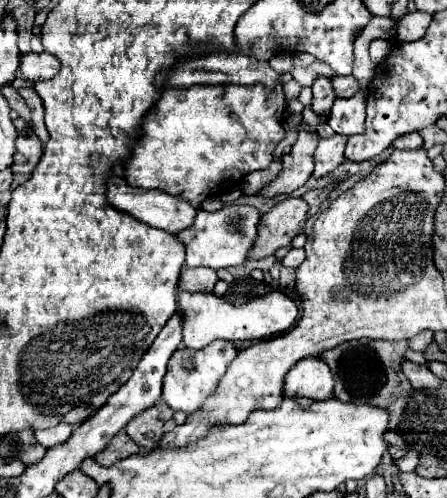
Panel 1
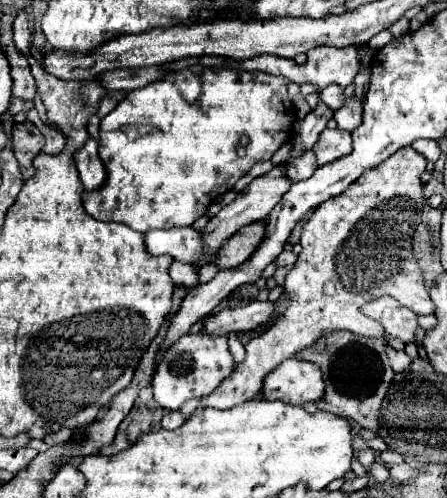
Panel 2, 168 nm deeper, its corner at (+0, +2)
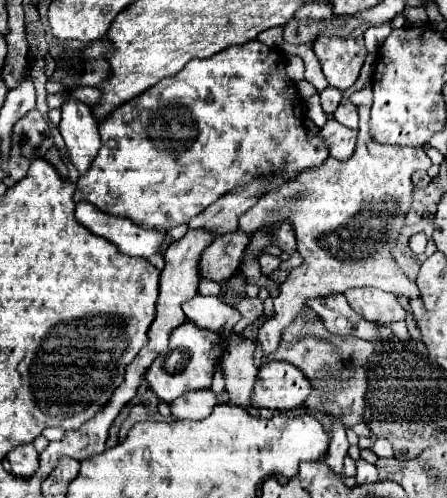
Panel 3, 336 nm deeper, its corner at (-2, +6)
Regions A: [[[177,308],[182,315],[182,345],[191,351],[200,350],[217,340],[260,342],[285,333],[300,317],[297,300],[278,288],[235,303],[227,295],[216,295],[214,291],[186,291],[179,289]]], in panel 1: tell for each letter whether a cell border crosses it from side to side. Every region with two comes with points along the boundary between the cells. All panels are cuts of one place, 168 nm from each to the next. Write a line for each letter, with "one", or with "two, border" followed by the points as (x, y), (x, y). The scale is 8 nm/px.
A: one

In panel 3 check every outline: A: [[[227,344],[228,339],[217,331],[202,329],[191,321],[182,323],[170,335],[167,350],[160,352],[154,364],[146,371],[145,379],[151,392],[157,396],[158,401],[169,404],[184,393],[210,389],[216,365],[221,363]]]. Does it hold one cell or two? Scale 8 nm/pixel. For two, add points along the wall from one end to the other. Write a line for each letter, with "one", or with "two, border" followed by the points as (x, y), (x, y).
A: one

